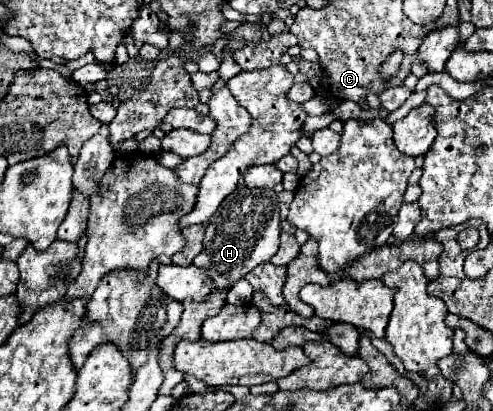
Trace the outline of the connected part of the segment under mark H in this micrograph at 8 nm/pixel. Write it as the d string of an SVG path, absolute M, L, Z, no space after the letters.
M239 188L223 200L219 212L211 220L211 224L207 224L203 250L195 256L193 266L207 272L207 276L213 280L213 292L227 290L255 266L271 260L279 246L279 234L281 224L277 194L271 190Z

